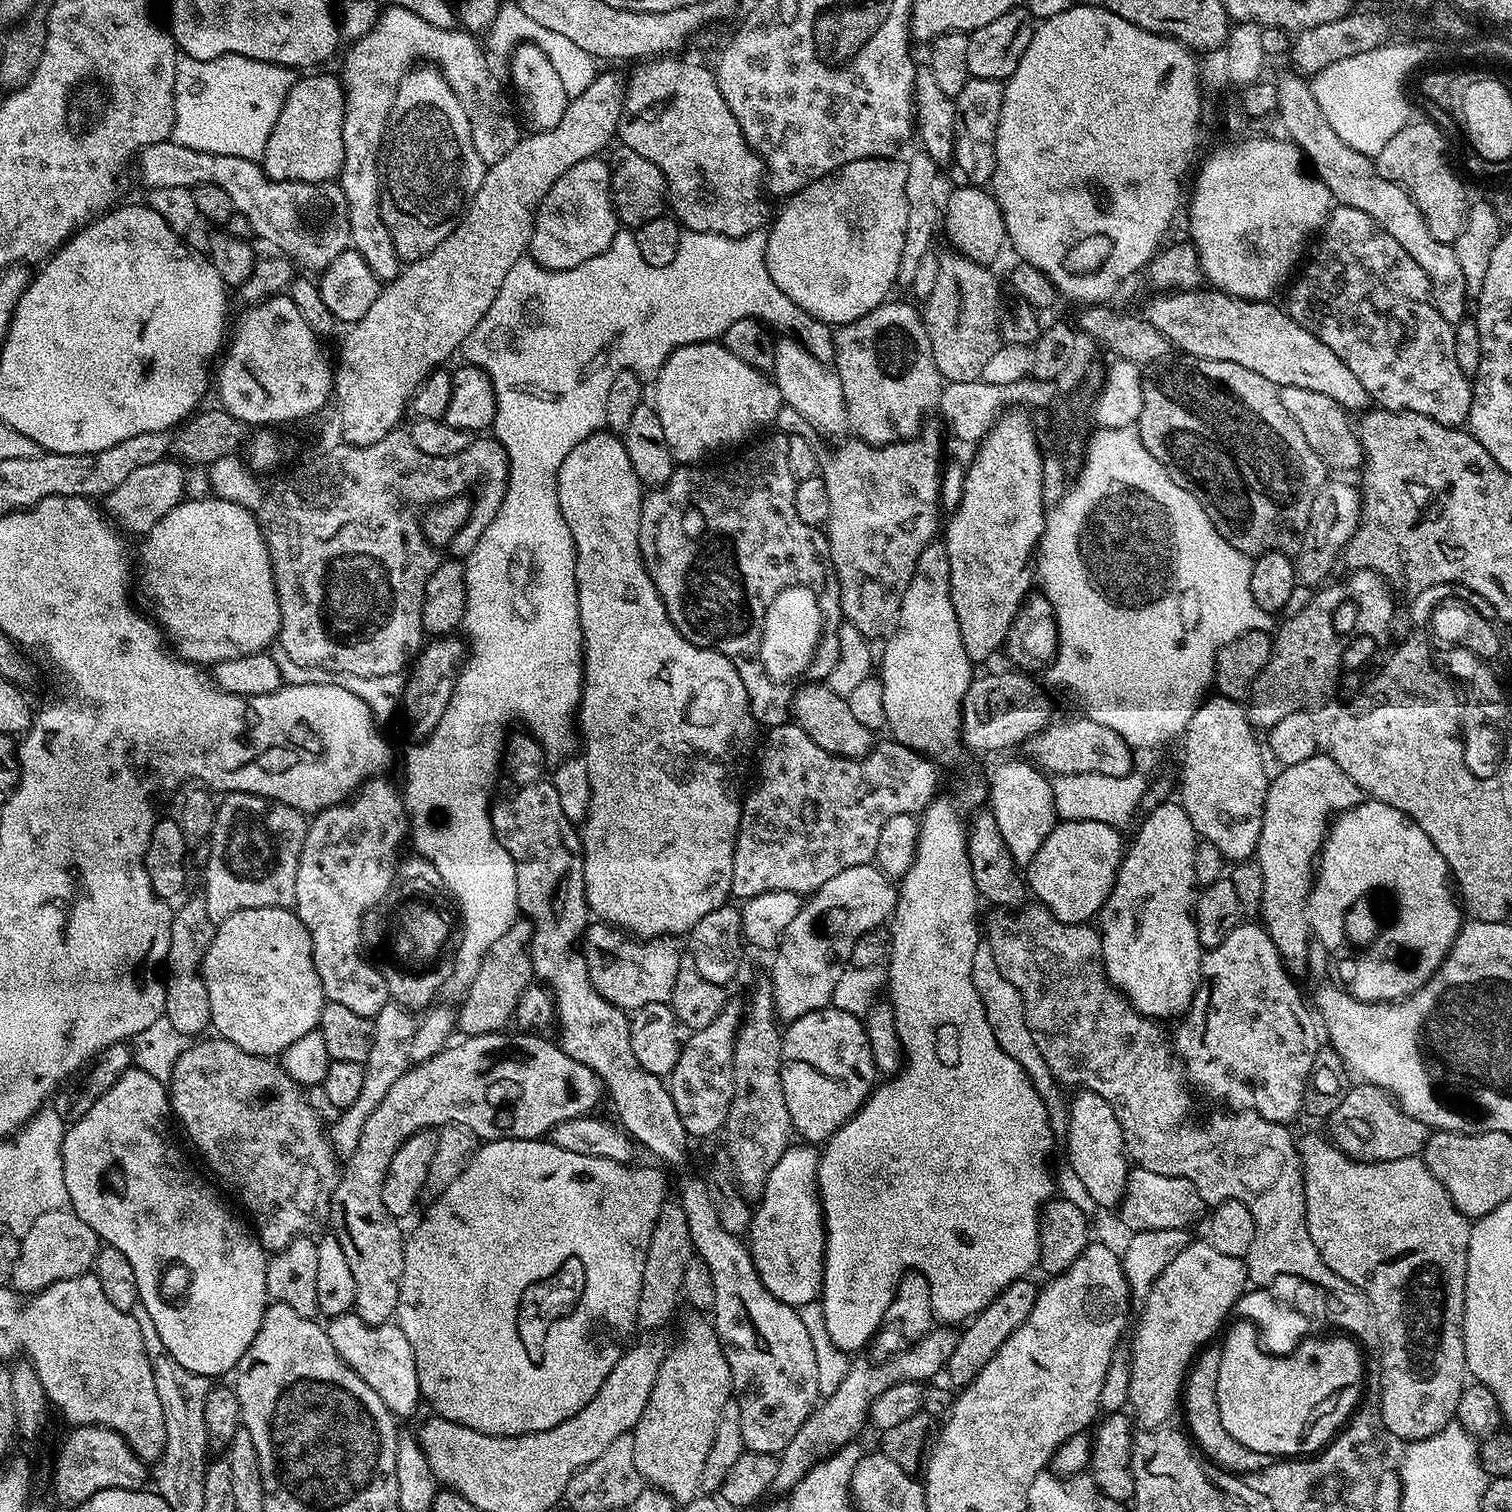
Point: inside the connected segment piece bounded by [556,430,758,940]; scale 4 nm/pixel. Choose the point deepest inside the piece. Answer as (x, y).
(664, 721)

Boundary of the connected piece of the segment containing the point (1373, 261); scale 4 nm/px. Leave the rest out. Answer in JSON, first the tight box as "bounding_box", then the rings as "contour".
{"bounding_box":[1286,204,1472,428],"contour":[[[1341,204],[1333,207],[1332,211],[1328,213],[1328,220],[1324,223],[1315,244],[1316,249],[1313,250],[1308,265],[1306,265],[1307,260],[1303,265],[1303,268],[1305,267],[1304,276],[1298,277],[1288,292],[1288,304],[1286,303],[1288,315],[1294,318],[1294,322],[1298,322],[1303,328],[1310,330],[1310,334],[1314,334],[1319,340],[1326,342],[1326,346],[1330,346],[1330,350],[1334,350],[1334,354],[1338,354],[1338,358],[1342,358],[1342,362],[1346,362],[1346,366],[1350,366],[1350,370],[1354,370],[1354,375],[1361,380],[1362,386],[1366,386],[1366,390],[1372,395],[1373,405],[1388,408],[1391,412],[1426,414],[1430,418],[1434,418],[1434,422],[1442,422],[1442,426],[1447,428],[1459,428],[1467,425],[1472,405],[1472,380],[1464,373],[1462,366],[1458,366],[1458,358],[1454,358],[1456,329],[1453,324],[1446,322],[1446,318],[1442,318],[1442,314],[1438,314],[1438,310],[1432,305],[1432,287],[1428,285],[1426,270],[1422,270],[1422,266],[1418,266],[1418,262],[1414,262],[1414,258],[1410,258],[1410,254],[1406,254],[1406,250],[1402,250],[1401,244],[1396,239],[1390,238],[1390,234],[1386,234],[1383,230],[1378,230],[1378,226],[1374,222],[1374,218],[1370,218],[1370,214],[1362,214],[1362,210],[1354,210],[1354,206]]]}

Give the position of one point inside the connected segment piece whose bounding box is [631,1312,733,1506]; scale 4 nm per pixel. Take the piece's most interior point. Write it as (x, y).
(671, 1440)

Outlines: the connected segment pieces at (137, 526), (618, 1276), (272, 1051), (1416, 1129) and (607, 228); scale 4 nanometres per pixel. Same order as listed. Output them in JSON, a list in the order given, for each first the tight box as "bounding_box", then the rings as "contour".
[{"bounding_box":[103,458,185,534],"contour":[[[176,458],[159,460],[154,462],[154,466],[141,466],[130,474],[130,478],[126,478],[126,482],[122,482],[122,486],[118,486],[118,490],[103,497],[103,511],[111,517],[117,529],[125,533],[147,534],[163,516],[170,514],[170,510],[185,499],[184,469],[185,465]]]},{"bounding_box":[395,1138,668,1436],"contour":[[[544,1138],[489,1140],[477,1147],[466,1170],[462,1170],[462,1174],[446,1186],[443,1194],[429,1203],[432,1205],[428,1213],[404,1241],[404,1269],[395,1319],[410,1342],[410,1350],[414,1350],[421,1397],[426,1404],[428,1400],[435,1415],[470,1426],[470,1430],[478,1430],[482,1434],[521,1436],[545,1432],[574,1418],[574,1414],[578,1414],[578,1410],[582,1410],[582,1406],[598,1394],[602,1382],[606,1382],[610,1370],[614,1370],[618,1358],[633,1339],[632,1331],[637,1331],[638,1298],[642,1290],[642,1270],[650,1250],[650,1234],[654,1230],[658,1210],[668,1196],[668,1184],[662,1171],[656,1170],[653,1174],[628,1171],[632,1170],[626,1170],[622,1164],[613,1164],[610,1158],[575,1156],[570,1154],[570,1150],[562,1150],[562,1146]]]},{"bounding_box":[202,908,326,1058],"contour":[[[255,908],[254,910],[242,910],[238,914],[230,914],[230,918],[219,921],[216,925],[214,938],[204,955],[202,975],[206,986],[206,994],[210,994],[211,1027],[213,1029],[217,1028],[220,1031],[217,1033],[223,1039],[234,1042],[234,1046],[238,1046],[250,1054],[267,1056],[269,1058],[279,1057],[280,1053],[286,1050],[286,1046],[290,1046],[290,1042],[295,1042],[297,1038],[302,1038],[302,1034],[310,1034],[319,1029],[322,1010],[326,1003],[324,991],[322,990],[322,982],[318,982],[318,970],[314,970],[310,934],[306,930],[306,926],[302,926],[302,922],[296,916],[295,911],[286,908]]]},{"bounding_box":[1326,1082,1430,1164],"contour":[[[1356,1082],[1349,1087],[1346,1098],[1327,1117],[1326,1124],[1336,1147],[1367,1164],[1420,1156],[1430,1135],[1430,1129],[1402,1111],[1389,1092],[1367,1082]]]},{"bounding_box":[530,156,617,272],"contour":[[[591,156],[570,166],[570,170],[550,186],[546,198],[536,209],[530,256],[555,272],[570,270],[607,250],[616,241],[617,231],[616,207],[612,205],[612,169],[607,159]]]}]

